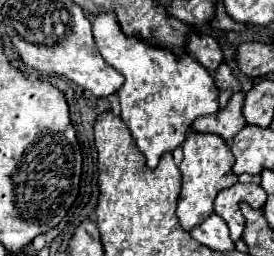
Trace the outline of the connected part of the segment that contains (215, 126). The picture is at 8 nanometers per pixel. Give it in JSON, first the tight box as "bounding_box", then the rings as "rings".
{"bounding_box":[192,93,246,141],"rings":[[[234,93],[224,109],[216,111],[214,115],[198,117],[198,119],[192,123],[192,131],[216,133],[216,135],[220,135],[224,141],[232,139],[232,137],[246,125],[244,117],[242,117],[242,101],[244,101],[244,93]]]}

